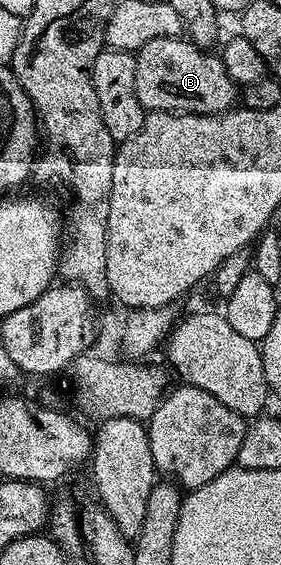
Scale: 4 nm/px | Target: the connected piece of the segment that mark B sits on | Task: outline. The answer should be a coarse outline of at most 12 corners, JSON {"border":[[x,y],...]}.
{"border":[[159,37],[136,52],[146,112],[219,115],[238,102],[220,54]]}

